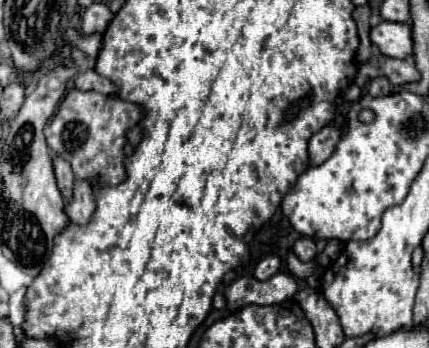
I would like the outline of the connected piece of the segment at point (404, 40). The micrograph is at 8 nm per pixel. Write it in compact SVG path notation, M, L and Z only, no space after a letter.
M380 22L370 32L370 40L390 58L410 58L412 54L412 26L406 22Z

